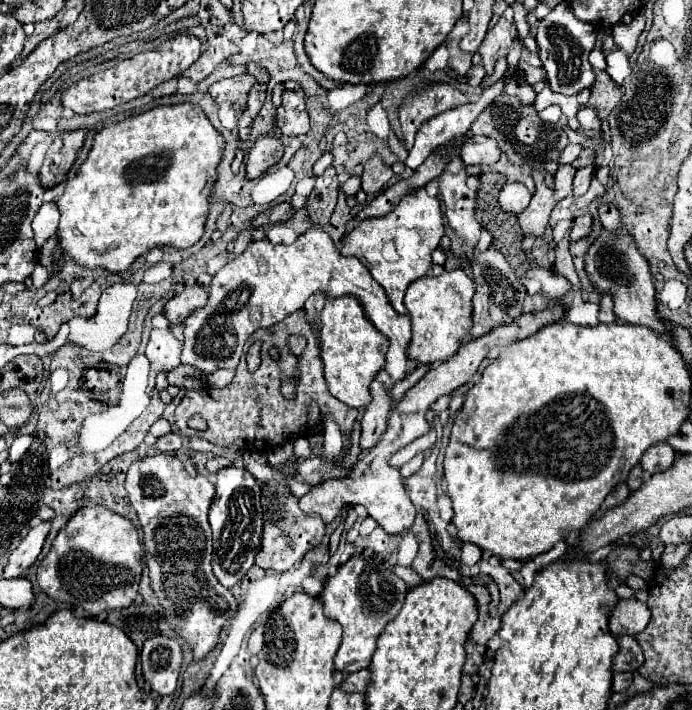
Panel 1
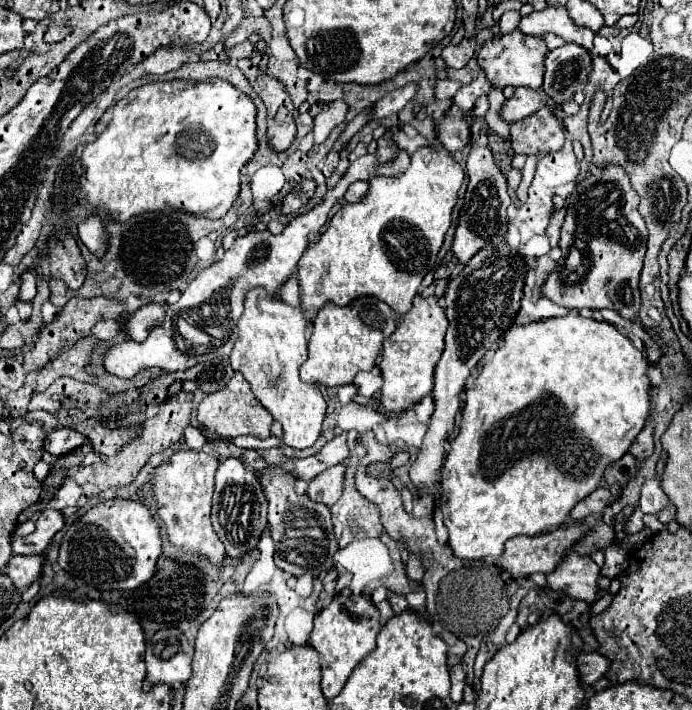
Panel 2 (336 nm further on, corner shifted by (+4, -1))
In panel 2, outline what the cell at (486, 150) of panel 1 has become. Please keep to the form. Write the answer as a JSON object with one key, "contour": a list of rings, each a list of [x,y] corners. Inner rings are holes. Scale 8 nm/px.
{"contour":[[[447,115],[437,125],[437,137],[449,153],[461,151],[471,141],[471,127],[465,119],[451,121]]]}

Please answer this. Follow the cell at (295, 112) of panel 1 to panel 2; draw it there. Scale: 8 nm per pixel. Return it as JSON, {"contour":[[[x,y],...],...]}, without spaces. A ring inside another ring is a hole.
{"contour":[[[333,101],[329,105],[323,105],[321,113],[315,117],[315,123],[313,123],[315,143],[323,143],[327,139],[327,135],[331,133],[331,129],[337,127],[339,123],[343,123],[345,113],[347,113],[347,105],[343,101]]]}

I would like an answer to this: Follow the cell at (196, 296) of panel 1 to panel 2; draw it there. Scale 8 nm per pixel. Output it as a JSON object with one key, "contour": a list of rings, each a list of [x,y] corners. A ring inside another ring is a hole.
{"contour":[[[149,303],[141,307],[133,317],[129,317],[125,333],[135,341],[143,341],[147,333],[163,321],[163,313],[165,313],[165,303]]]}

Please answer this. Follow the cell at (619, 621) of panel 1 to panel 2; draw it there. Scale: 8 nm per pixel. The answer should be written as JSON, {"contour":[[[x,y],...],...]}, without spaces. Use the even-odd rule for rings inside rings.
{"contour":[[[567,555],[561,565],[547,575],[547,583],[553,591],[563,591],[571,599],[595,603],[599,601],[599,567],[591,557]]]}

